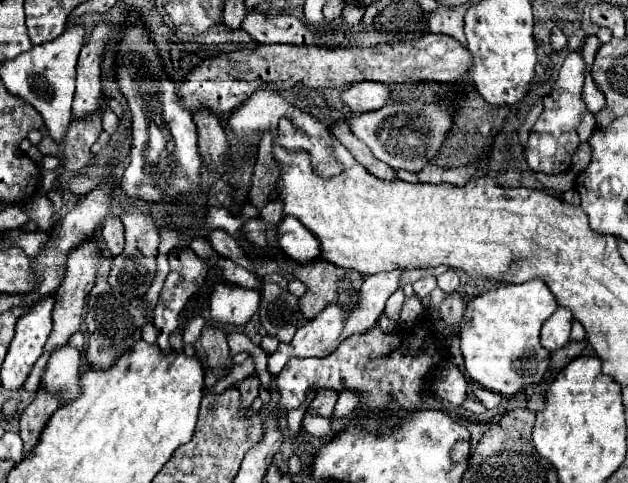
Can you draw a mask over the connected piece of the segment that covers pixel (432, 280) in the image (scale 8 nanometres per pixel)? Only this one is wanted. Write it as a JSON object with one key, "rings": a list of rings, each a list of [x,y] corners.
{"rings":[[[424,277],[424,279],[416,281],[412,287],[414,287],[414,293],[418,297],[426,297],[436,287],[436,277]]]}

